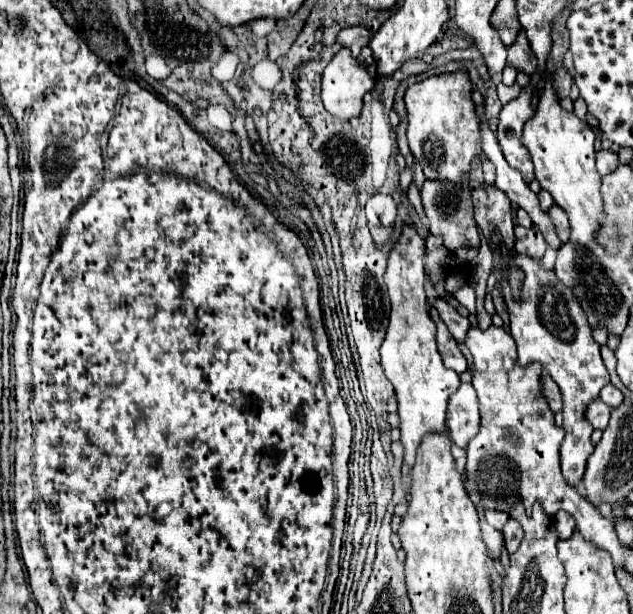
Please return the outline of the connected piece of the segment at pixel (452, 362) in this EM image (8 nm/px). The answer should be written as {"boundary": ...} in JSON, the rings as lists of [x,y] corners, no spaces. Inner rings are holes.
{"boundary":[[[431,315],[431,319],[435,321],[435,327],[437,327],[437,345],[439,345],[439,353],[443,357],[443,363],[457,371],[457,373],[463,373],[467,369],[467,359],[463,357],[463,353],[459,351],[457,347],[457,341],[449,335],[447,331],[447,325],[439,319],[439,315]]]}

